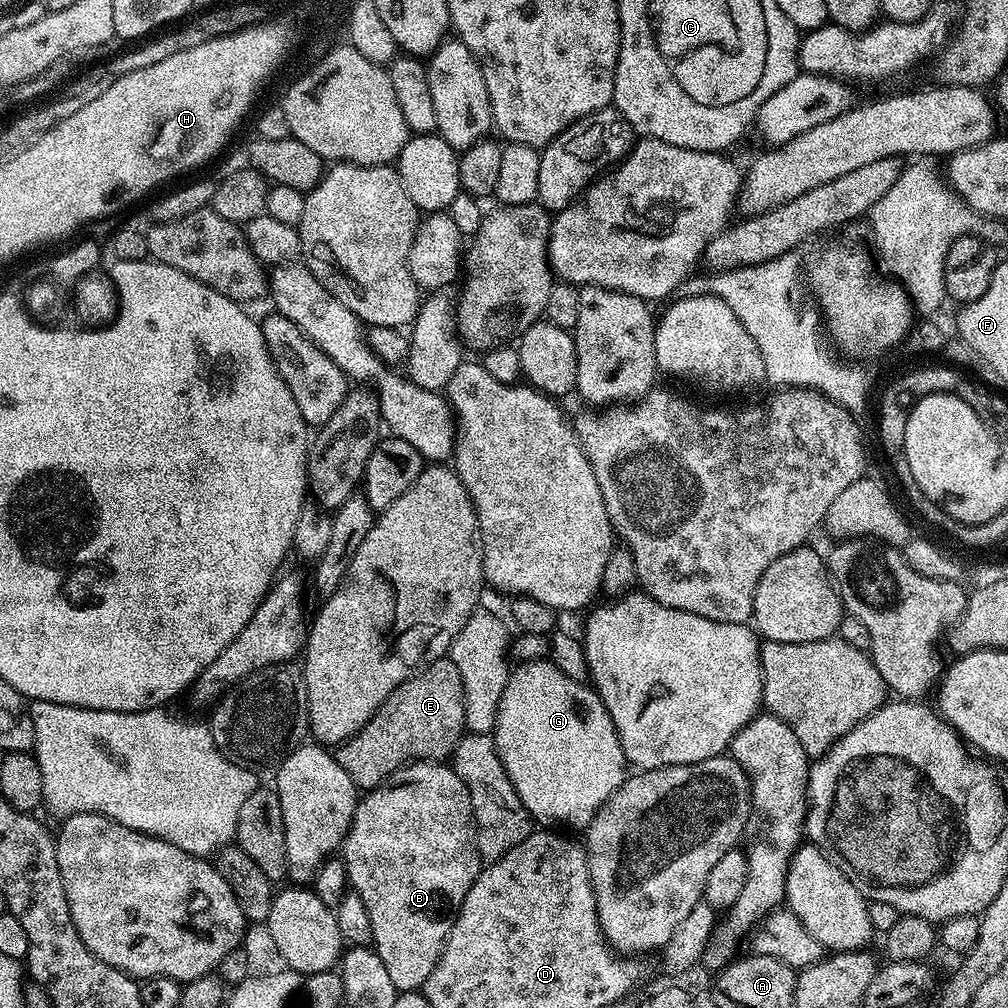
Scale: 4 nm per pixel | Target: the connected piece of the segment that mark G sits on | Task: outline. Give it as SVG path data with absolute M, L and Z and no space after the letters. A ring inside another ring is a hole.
M535 658L517 663L508 673L508 681L501 692L501 700L498 702L496 710L496 724L494 727L494 739L496 741L496 753L522 802L526 806L529 816L540 820L557 820L560 824L580 824L587 826L594 817L596 812L602 807L604 801L608 800L620 788L626 779L626 761L624 751L620 745L620 739L616 733L614 722L606 710L606 706L600 700L600 695L596 693L595 687L588 684L579 684L574 682L574 678L566 678L558 666L554 666L551 659Z

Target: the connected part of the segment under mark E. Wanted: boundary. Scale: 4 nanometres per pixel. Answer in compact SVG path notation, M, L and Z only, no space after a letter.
M449 658L435 660L424 668L413 672L412 677L403 680L382 702L380 709L372 715L370 722L356 735L344 741L335 749L336 761L350 774L357 789L371 790L398 768L403 768L409 762L444 762L452 755L458 746L460 737L466 729L463 716L463 684L458 667Z

